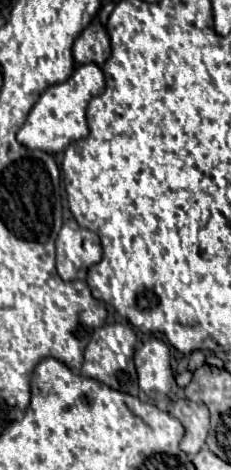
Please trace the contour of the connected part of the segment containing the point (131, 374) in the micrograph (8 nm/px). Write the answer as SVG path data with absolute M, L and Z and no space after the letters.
M115 323L115 325L105 325L105 327L95 329L95 333L85 349L85 361L81 367L81 375L101 381L115 391L137 395L139 385L137 385L137 373L135 373L135 365L133 365L135 343L137 343L137 337L129 325Z

